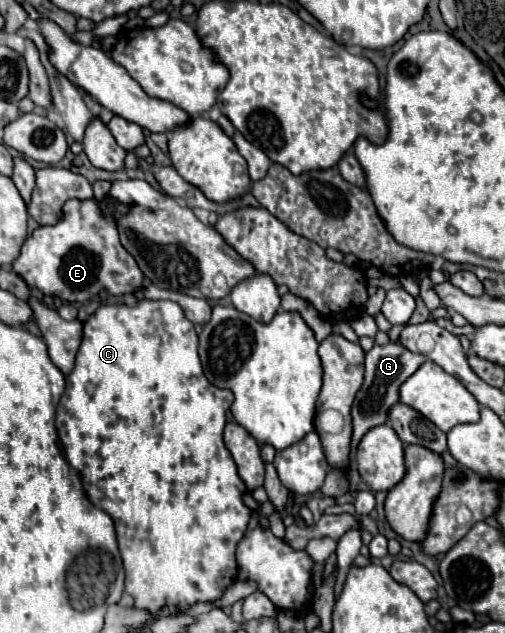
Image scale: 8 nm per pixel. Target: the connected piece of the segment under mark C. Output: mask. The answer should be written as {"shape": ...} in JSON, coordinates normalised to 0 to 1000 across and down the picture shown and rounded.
{"shape":[[[277,472],[265,485],[202,482],[166,510],[166,532],[150,561],[150,580],[131,596],[131,615],[111,646],[111,678],[135,731],[150,738],[162,754],[174,788],[182,791],[182,798],[210,807],[230,829],[234,861],[238,861],[246,902],[250,902],[250,934],[269,946],[265,959],[273,962],[293,962],[297,968],[309,972],[321,956],[372,959],[392,949],[424,949],[467,915],[471,896],[463,883],[463,864],[471,861],[471,852],[479,852],[479,845],[487,842],[495,823],[495,804],[479,791],[479,779],[487,776],[487,769],[479,769],[479,757],[471,757],[463,728],[455,725],[455,716],[440,700],[448,652],[459,633],[463,633],[459,618],[432,615],[404,596],[392,567],[392,529],[384,523],[384,513],[368,504],[352,479]]]}

